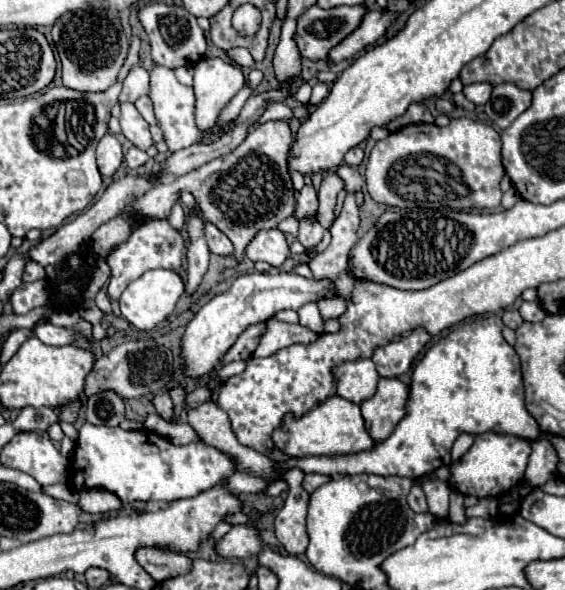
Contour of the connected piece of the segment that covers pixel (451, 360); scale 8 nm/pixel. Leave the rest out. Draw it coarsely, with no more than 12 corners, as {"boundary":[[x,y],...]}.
{"boundary":[[497,314],[433,344],[407,414],[373,450],[305,474],[419,478],[461,432],[527,440],[517,352]]}

